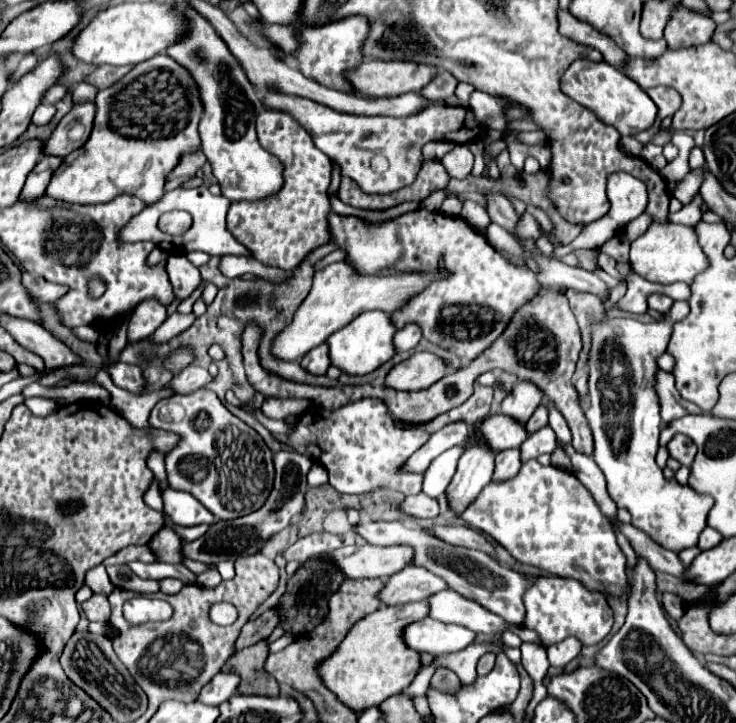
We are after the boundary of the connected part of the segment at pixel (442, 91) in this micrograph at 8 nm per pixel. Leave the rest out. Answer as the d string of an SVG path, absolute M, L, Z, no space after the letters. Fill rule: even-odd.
M440 71L440 75L436 75L436 79L432 79L432 83L428 83L428 87L424 87L420 91L420 95L426 101L434 101L434 103L444 101L450 95L454 95L456 85L458 85L458 81L450 71Z

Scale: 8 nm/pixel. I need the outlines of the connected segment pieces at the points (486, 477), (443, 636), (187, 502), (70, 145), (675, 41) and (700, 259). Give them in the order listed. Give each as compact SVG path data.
M474 433L468 437L464 447L466 449L460 457L460 467L446 491L448 505L452 511L456 511L456 515L460 515L460 511L468 507L468 503L482 491L482 487L492 481L496 459L496 451Z
M428 617L412 623L408 631L404 631L404 637L412 649L438 655L466 649L476 639L476 633L460 625L446 625Z
M166 487L162 491L162 501L164 501L164 513L170 517L174 525L192 527L192 525L214 521L214 515L202 503L198 503L194 495L186 491Z
M94 101L74 105L68 115L58 123L52 137L44 143L44 153L66 157L74 149L80 149L92 131L92 121L96 115Z
M680 7L680 11L676 11L672 21L664 29L664 39L668 43L668 49L696 47L708 43L714 35L714 29L716 23L712 19L706 19L700 13Z
M652 223L636 241L630 245L630 265L632 269L652 281L670 285L676 281L692 283L692 279L708 267L708 261L704 259L704 253L700 251L700 245L696 241L696 233L688 225L676 225L676 223Z

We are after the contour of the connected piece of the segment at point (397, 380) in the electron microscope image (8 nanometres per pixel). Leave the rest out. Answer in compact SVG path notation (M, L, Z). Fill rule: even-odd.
M426 351L414 353L410 359L402 361L388 373L384 385L400 391L426 389L438 379L442 379L446 375L446 369L448 369L448 363L442 357Z

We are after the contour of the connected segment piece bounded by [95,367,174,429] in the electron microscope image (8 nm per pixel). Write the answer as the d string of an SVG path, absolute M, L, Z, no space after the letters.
M102 367L98 370L95 376L97 381L112 397L112 409L116 413L120 413L124 419L128 419L128 423L132 427L140 427L140 429L152 429L150 423L148 423L148 417L150 417L150 411L152 407L164 399L164 397L171 397L174 392L171 389L162 389L154 391L154 393L144 393L144 395L136 395L136 393L128 393L120 387L116 387L112 381L110 381L110 375Z

